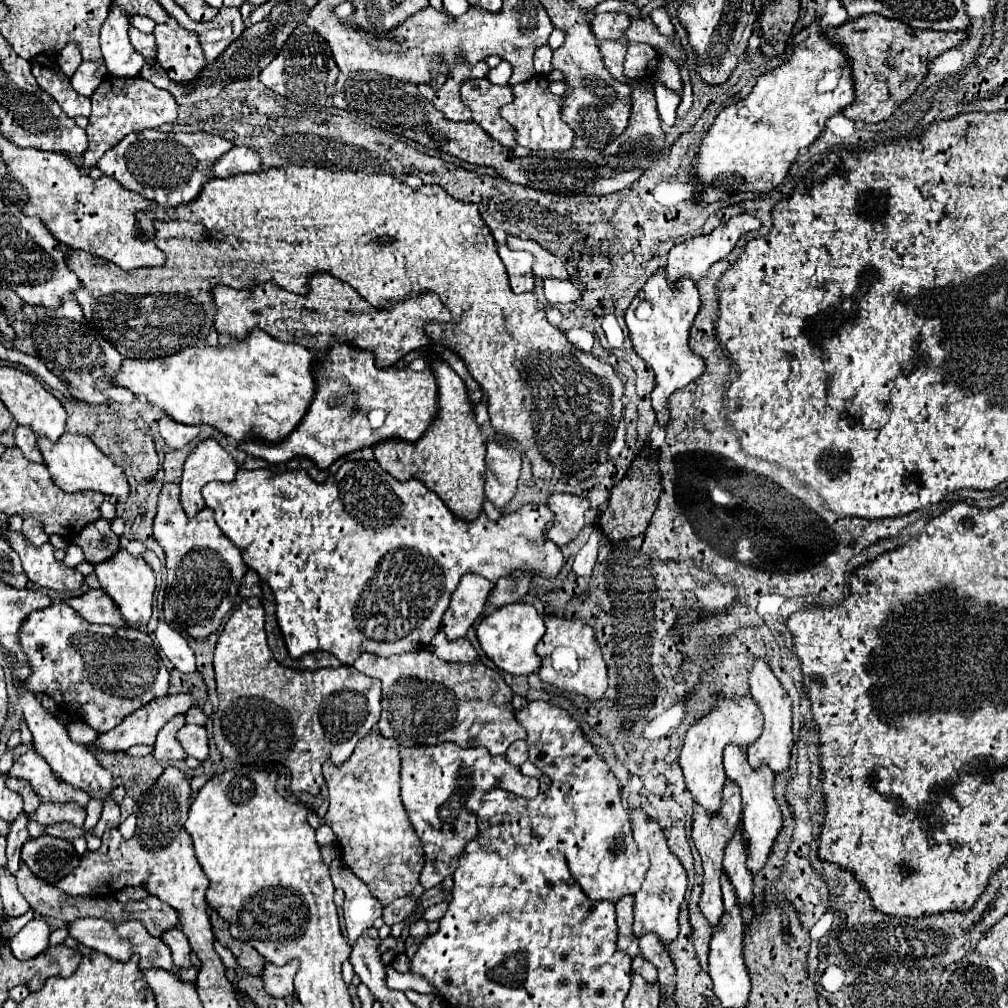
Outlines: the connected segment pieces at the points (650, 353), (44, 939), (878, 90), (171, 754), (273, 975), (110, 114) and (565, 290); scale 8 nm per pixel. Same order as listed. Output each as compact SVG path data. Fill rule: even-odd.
M659 269L653 277L649 277L649 281L643 285L643 289L625 311L625 323L633 349L655 371L655 389L651 391L651 401L657 413L657 421L663 427L669 425L669 397L677 389L693 383L705 371L705 359L693 353L689 347L689 331L697 311L699 293L695 283L689 283L687 279L685 283L681 283L681 287L677 287L677 295L673 295L673 289L667 285L665 279L665 269Z
M33 919L11 939L11 951L17 959L31 959L49 947L49 935L49 923L45 919Z
M863 15L841 27L833 27L827 31L827 37L843 47L853 63L857 99L843 111L843 115L853 121L861 119L865 123L887 121L923 83L925 75L929 73L929 65L937 57L969 39L965 31L921 31L881 15Z
M175 715L157 735L157 741L155 741L155 759L159 761L181 761L185 759L185 751L181 747L181 743L177 743L177 737L175 733L185 725L185 715Z
M291 959L283 967L275 967L271 963L265 965L261 979L265 993L271 997L291 997L293 995L293 977L299 969L299 961Z
M105 77L103 83L97 87L97 91L91 97L93 103L93 113L89 117L87 125L87 137L89 137L89 147L81 155L81 167L89 171L91 167L97 165L101 155L115 147L127 133L139 133L143 129L157 129L163 123L171 123L177 117L177 103L175 97L165 91L155 87L153 83L133 77L133 79L121 79L121 77Z
M545 279L543 281L543 293L545 299L555 303L573 303L579 299L579 289L571 281L559 281L559 279Z

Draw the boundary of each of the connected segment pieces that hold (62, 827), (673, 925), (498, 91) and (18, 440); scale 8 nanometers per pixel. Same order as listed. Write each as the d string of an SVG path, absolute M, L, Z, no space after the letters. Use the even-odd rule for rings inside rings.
M67 822L55 823L53 825L47 825L46 827L45 835L68 839L69 841L76 837L84 836L85 834L83 827L75 827Z
M639 809L631 811L631 819L633 819L633 835L635 835L637 847L647 849L649 857L651 857L651 865L645 875L643 887L635 895L633 935L639 939L647 933L655 933L663 945L669 945L679 935L677 915L679 915L679 907L681 907L681 901L687 891L687 875L685 875L685 869L679 863L679 859L669 851L661 827L657 823L649 821L645 811L639 811Z
M473 79L461 85L461 99L473 113L473 121L483 127L487 135L507 149L515 149L517 131L497 115L497 109L515 99L511 85L493 85L489 79Z
M17 427L15 429L15 445L23 451L23 455L29 459L29 461L39 461L43 463L41 459L41 451L37 447L37 435L29 429L29 427Z

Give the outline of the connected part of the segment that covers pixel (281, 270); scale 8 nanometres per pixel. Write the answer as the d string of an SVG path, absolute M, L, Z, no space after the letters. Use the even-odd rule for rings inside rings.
M273 167L273 169L265 169L261 173L245 173L245 175L235 175L233 179L211 179L209 185L205 187L205 193L201 193L201 199L197 199L197 203L189 203L189 207L171 207L165 209L161 205L149 209L149 211L139 211L137 213L137 223L143 229L143 233L153 233L153 219L159 221L191 221L191 223L203 223L207 227L207 239L205 241L191 241L191 239L155 239L157 247L161 247L167 255L167 261L163 267L141 267L141 269L133 269L133 271L123 271L121 267L117 267L115 263L109 263L105 259L87 255L87 253L73 253L67 257L67 265L69 269L81 279L83 287L81 291L75 291L75 297L79 301L79 305L83 307L85 319L101 333L101 337L113 345L117 351L121 351L123 357L129 359L161 359L161 357L169 357L179 353L185 347L195 347L195 345L203 345L207 335L209 335L209 327L215 325L215 315L217 315L217 305L213 301L213 287L215 285L229 285L233 289L247 289L251 287L251 283L255 285L263 285L267 281L275 281L279 287L283 287L285 291L297 293L297 295L305 295L309 291L309 279L317 273L331 273L333 277L347 281L367 303L371 303L373 307L389 307L393 301L397 299L409 299L409 297L419 297L423 293L435 291L443 305L451 311L451 321L449 323L427 323L425 331L427 337L433 343L441 343L447 345L449 349L455 349L455 353L459 353L459 357L465 361L469 373L473 375L473 379L479 383L487 409L489 409L489 419L493 429L499 435L507 435L523 453L523 457L531 463L531 471L535 479L545 479L545 481L553 481L553 479L561 479L561 481L585 481L589 479L595 469L605 463L609 459L609 447L615 439L615 431L619 421L623 419L623 393L625 387L619 379L619 375L613 371L599 371L595 363L599 363L597 357L583 353L581 349L577 349L573 343L567 341L565 333L561 333L557 327L553 327L547 317L545 311L539 309L537 305L537 297L533 291L529 293L513 293L509 287L509 279L507 279L507 271L497 255L497 243L491 237L489 227L483 223L483 219L479 217L479 211L473 203L461 203L457 199L453 199L449 193L445 193L441 187L433 187L433 185L423 185L421 189L413 191L407 185L395 181L391 175L365 175L365 173L353 173L353 171L329 171L329 169L319 169L319 167Z

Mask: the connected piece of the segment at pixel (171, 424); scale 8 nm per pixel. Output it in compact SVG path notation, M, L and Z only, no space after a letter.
M165 415L159 421L159 431L161 431L161 437L165 439L167 447L171 447L171 449L183 449L187 443L191 443L199 435L199 427L175 423L173 419L169 419L169 415Z

